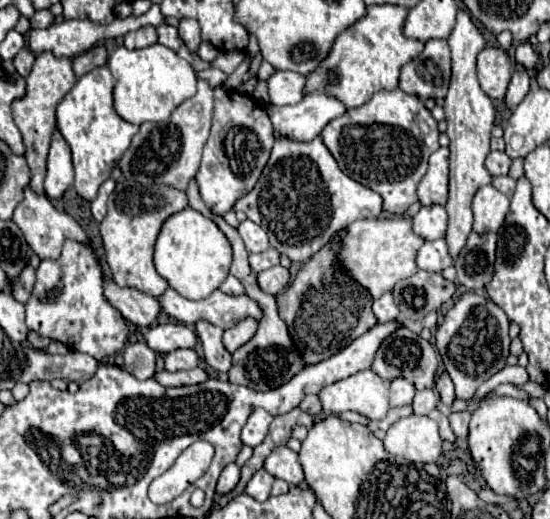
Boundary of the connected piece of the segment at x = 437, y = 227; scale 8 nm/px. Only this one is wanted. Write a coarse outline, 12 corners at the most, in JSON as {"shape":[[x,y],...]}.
{"shape":[[441,205],[421,207],[413,233],[425,241],[445,235],[447,211]]}

